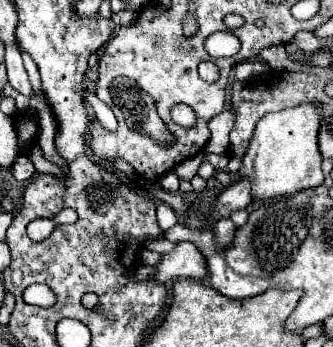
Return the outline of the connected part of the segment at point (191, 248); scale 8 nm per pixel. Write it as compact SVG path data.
M189 241L175 243L169 253L161 255L161 261L155 265L155 273L149 279L157 283L167 283L171 279L195 279L201 281L207 277L207 261L205 255L197 249L197 245Z

